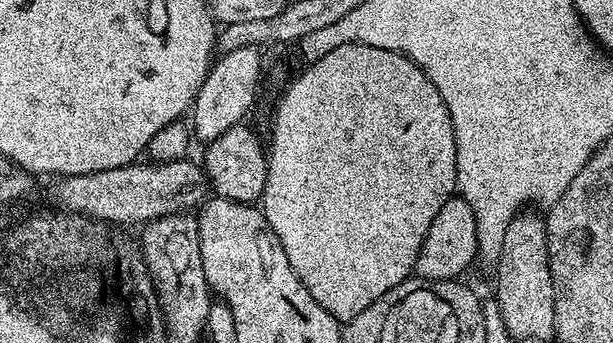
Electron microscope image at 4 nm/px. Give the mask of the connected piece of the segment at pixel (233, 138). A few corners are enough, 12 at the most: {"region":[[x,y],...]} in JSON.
{"region":[[246,122],[206,144],[201,168],[218,198],[258,204],[265,143]]}

